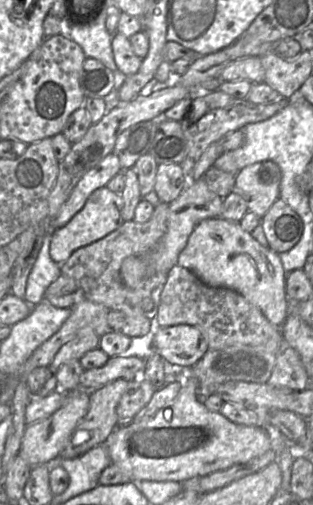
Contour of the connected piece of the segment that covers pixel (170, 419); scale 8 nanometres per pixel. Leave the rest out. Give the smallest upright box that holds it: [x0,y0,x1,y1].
[103,374,271,483]

